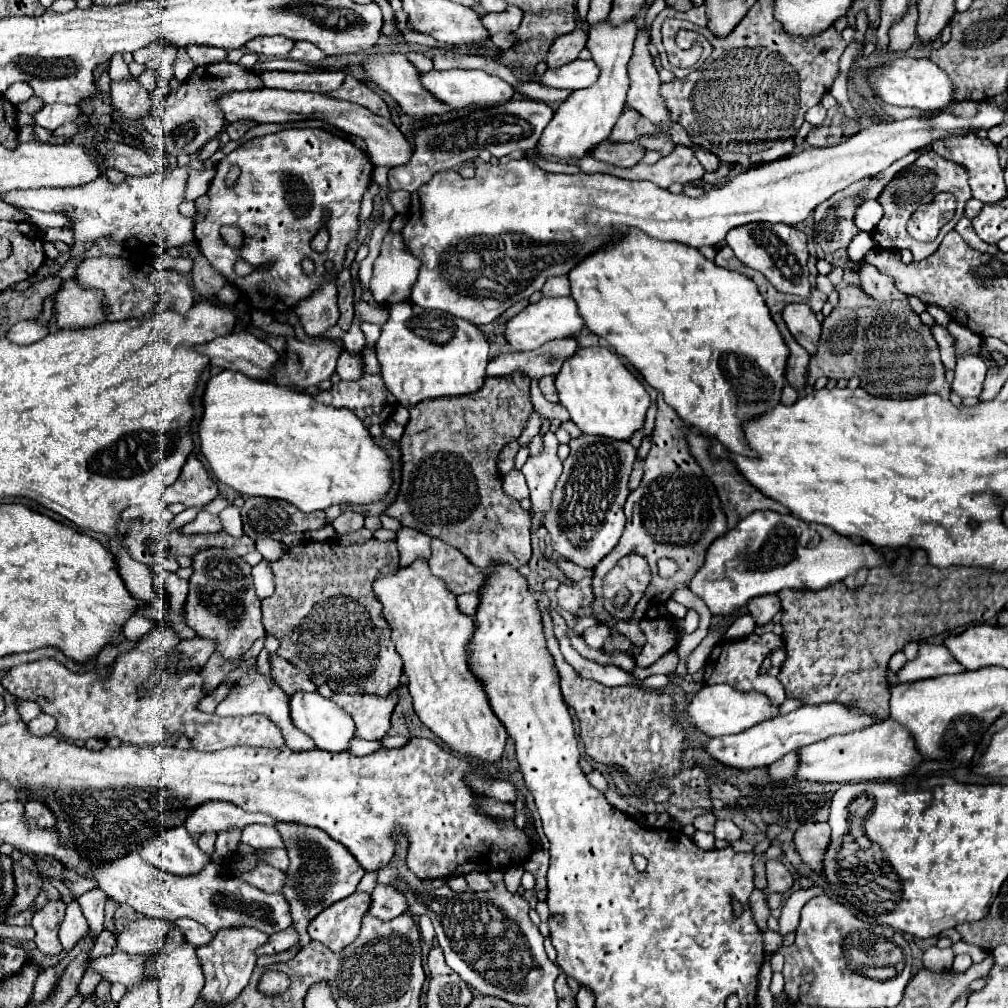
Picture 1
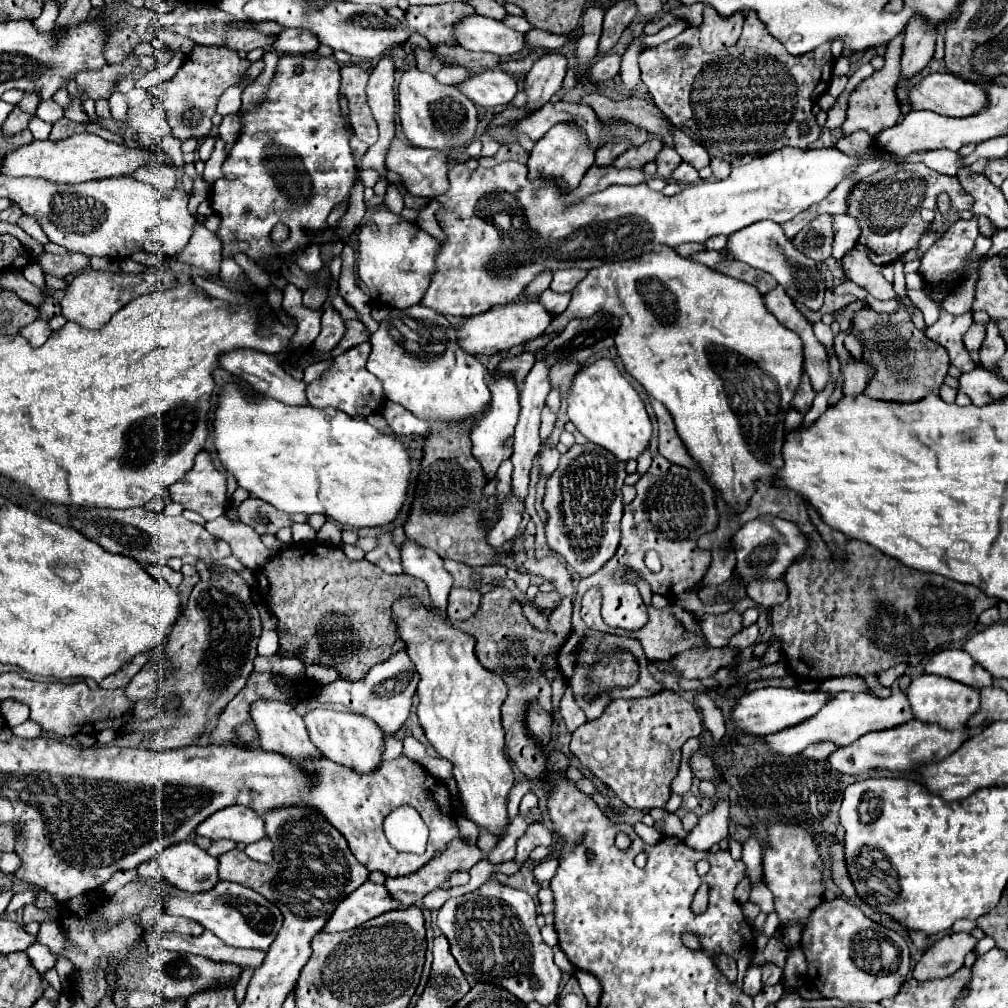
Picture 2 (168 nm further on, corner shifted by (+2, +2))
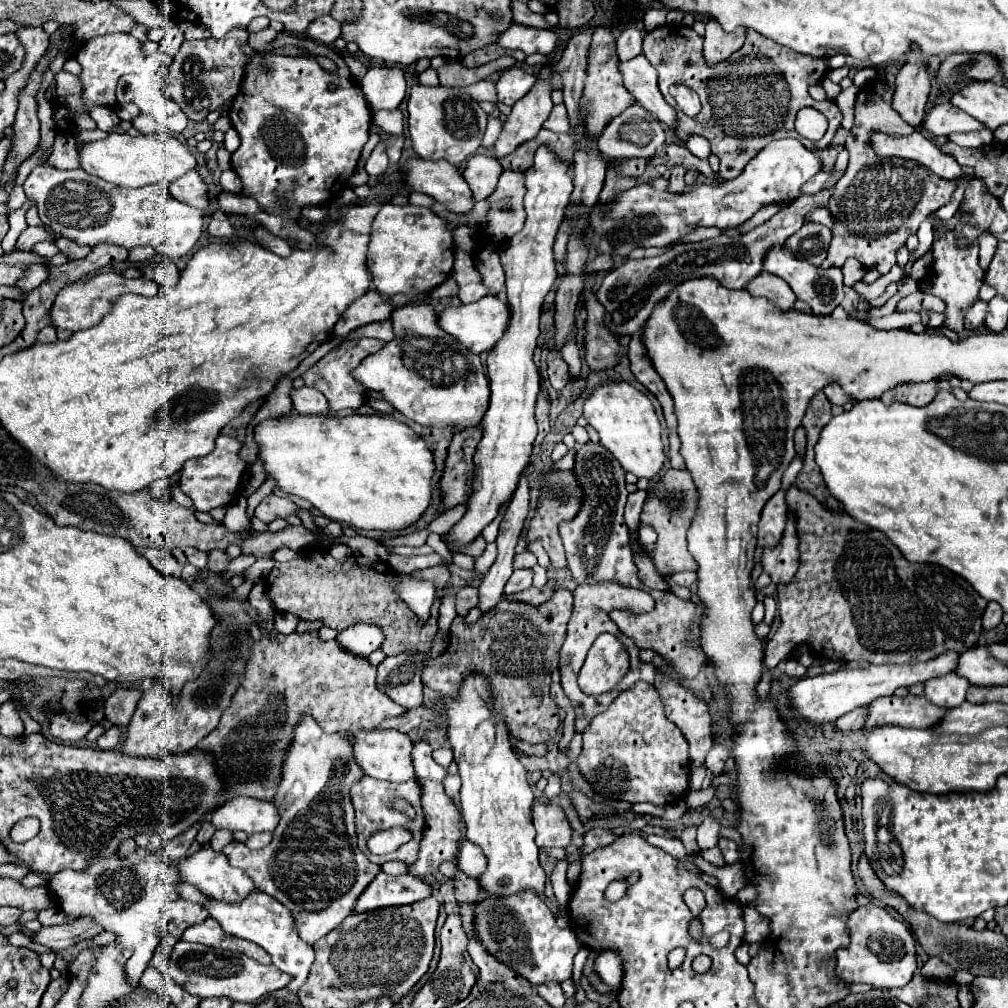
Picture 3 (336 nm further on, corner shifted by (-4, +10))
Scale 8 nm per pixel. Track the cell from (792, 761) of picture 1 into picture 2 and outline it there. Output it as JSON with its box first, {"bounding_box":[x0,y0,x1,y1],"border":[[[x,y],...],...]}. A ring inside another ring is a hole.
{"bounding_box":[802,742,838,760],"border":[[[818,742],[818,744],[812,744],[808,746],[806,750],[802,750],[802,758],[810,758],[810,760],[824,760],[830,752],[834,752],[838,746],[832,744],[832,742]]]}

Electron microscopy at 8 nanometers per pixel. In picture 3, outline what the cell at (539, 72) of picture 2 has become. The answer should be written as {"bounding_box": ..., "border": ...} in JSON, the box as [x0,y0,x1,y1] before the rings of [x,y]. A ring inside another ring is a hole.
{"bounding_box":[492,78,554,160],"border":[[[538,78],[534,88],[524,98],[520,98],[518,104],[512,106],[512,112],[500,132],[500,138],[492,148],[492,156],[496,160],[506,158],[520,144],[532,140],[540,132],[544,120],[550,116],[554,106],[550,100],[550,92],[552,92],[550,82]]]}

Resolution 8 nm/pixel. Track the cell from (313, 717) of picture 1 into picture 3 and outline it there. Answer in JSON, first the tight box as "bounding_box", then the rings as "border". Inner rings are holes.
{"bounding_box":[354,730,414,782],"border":[[[368,730],[368,732],[356,732],[354,734],[354,754],[364,770],[366,776],[378,778],[378,780],[388,780],[388,782],[408,782],[414,780],[414,766],[412,766],[412,746],[414,742],[410,740],[408,734],[400,734],[396,730]]]}

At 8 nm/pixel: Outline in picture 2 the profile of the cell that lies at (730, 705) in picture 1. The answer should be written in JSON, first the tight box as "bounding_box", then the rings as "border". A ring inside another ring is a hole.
{"bounding_box":[732,688,828,736],"border":[[[760,688],[760,690],[752,690],[744,696],[740,696],[732,708],[732,724],[746,732],[746,734],[754,734],[754,736],[762,736],[762,734],[772,734],[772,732],[780,732],[784,728],[790,728],[794,724],[800,724],[802,720],[814,716],[826,702],[828,702],[828,694],[820,694],[820,692],[802,692],[798,688]]]}

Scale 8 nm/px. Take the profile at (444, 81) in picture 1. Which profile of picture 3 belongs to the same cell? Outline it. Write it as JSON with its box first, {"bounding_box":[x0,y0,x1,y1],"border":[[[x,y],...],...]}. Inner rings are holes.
{"bounding_box":[496,68,536,106],"border":[[[510,68],[502,72],[500,80],[496,82],[498,102],[514,106],[514,102],[518,102],[522,96],[526,96],[526,92],[532,90],[534,82],[536,82],[536,76],[524,72],[522,68]]]}

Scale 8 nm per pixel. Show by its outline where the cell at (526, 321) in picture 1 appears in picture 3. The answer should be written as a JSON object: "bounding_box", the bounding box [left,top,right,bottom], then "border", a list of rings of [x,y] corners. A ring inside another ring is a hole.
{"bounding_box":[438,296,510,354],"border":[[[486,296],[472,304],[460,304],[460,306],[448,306],[438,314],[438,326],[446,330],[446,334],[460,340],[470,352],[482,354],[486,350],[492,350],[494,344],[504,336],[504,330],[510,320],[508,304],[502,302],[498,296]]]}

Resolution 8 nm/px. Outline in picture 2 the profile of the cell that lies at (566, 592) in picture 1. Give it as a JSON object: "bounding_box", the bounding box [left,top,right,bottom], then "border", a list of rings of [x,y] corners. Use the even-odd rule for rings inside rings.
{"bounding_box":[534,590,560,610],"border":[[[554,590],[554,592],[538,592],[536,598],[534,598],[534,604],[538,608],[544,608],[544,610],[554,610],[558,604],[560,604],[560,594]]]}

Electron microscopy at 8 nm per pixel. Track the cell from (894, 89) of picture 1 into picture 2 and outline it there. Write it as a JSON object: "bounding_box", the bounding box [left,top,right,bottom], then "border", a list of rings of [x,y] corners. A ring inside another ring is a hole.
{"bounding_box":[908,72,986,118],"border":[[[934,72],[908,90],[908,104],[912,110],[932,110],[942,116],[962,118],[986,104],[986,92],[974,82]]]}

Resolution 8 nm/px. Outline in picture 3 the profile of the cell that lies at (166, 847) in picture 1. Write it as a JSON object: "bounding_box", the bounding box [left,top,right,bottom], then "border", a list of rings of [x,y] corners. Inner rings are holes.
{"bounding_box":[178,848,256,902],"border":[[[202,848],[178,864],[182,880],[200,888],[208,898],[222,902],[242,902],[256,886],[248,874],[228,864],[222,852]]]}

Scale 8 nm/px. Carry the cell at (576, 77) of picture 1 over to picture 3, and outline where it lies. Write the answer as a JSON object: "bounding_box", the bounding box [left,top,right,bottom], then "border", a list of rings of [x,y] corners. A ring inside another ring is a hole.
{"bounding_box":[616,28,642,60],"border":[[[626,28],[620,34],[620,40],[616,40],[616,48],[618,48],[618,56],[620,60],[632,60],[634,56],[642,54],[642,34],[638,28]]]}

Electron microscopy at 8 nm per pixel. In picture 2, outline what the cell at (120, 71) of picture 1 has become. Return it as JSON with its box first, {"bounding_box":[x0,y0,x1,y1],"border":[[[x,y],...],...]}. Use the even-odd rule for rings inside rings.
{"bounding_box":[110,86,128,120],"border":[[[114,86],[114,90],[112,90],[112,96],[110,96],[110,108],[112,108],[112,118],[124,120],[126,112],[128,112],[128,102],[126,102],[126,96],[118,90],[118,86]]]}

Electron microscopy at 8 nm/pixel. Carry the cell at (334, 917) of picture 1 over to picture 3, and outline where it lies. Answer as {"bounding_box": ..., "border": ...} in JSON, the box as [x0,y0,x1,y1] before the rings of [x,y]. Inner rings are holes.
{"bounding_box":[354,872,432,914],"border":[[[380,872],[374,882],[364,890],[364,894],[356,902],[354,914],[384,908],[384,906],[402,906],[424,900],[432,894],[432,886],[422,878],[414,878],[412,874],[390,876]]]}

